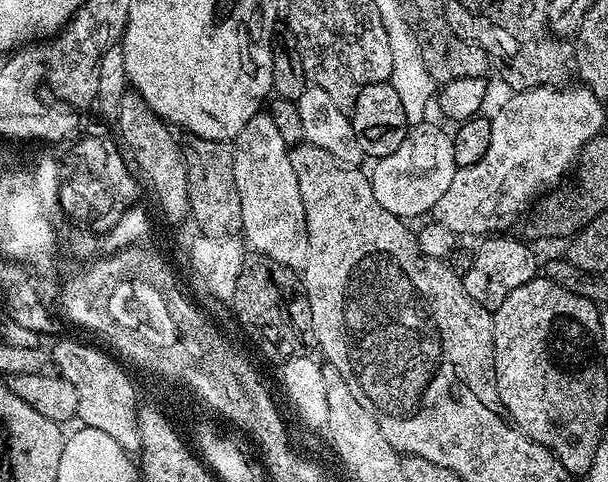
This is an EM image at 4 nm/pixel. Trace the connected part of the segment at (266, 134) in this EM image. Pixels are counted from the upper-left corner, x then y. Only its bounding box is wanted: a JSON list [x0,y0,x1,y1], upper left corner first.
[229,110,309,270]

